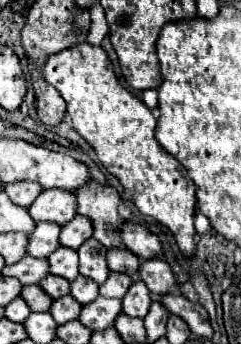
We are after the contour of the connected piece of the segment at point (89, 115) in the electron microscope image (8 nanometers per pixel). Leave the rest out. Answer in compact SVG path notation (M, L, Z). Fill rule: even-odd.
M81 42L49 56L43 76L65 98L73 128L93 146L107 172L119 178L139 212L165 224L175 234L181 252L191 256L195 252L195 186L187 170L159 146L155 138L155 116L141 98L119 84L107 52L101 46Z

